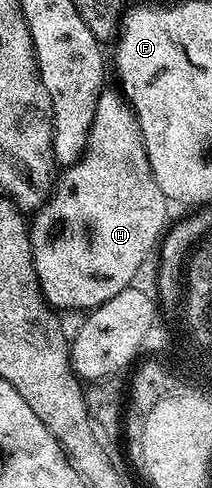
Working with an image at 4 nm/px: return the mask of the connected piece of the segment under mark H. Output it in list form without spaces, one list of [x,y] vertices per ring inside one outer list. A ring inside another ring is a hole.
[[[112,85],[105,86],[98,97],[98,109],[94,109],[94,125],[90,127],[90,137],[88,145],[80,156],[79,161],[73,167],[67,168],[57,178],[54,184],[54,190],[47,203],[35,212],[34,218],[30,223],[30,234],[32,236],[32,260],[34,261],[34,269],[38,277],[38,285],[44,294],[44,300],[54,309],[64,311],[76,311],[79,307],[83,309],[91,309],[100,307],[106,301],[110,301],[110,297],[114,297],[118,293],[122,293],[131,285],[132,271],[140,262],[141,255],[147,250],[149,243],[152,243],[154,234],[161,234],[166,227],[167,217],[163,214],[163,208],[168,204],[168,200],[162,193],[162,189],[158,189],[158,181],[154,181],[154,173],[150,169],[150,161],[148,154],[144,148],[144,138],[140,132],[140,126],[136,120],[136,114],[132,112],[132,105],[128,102],[123,90],[112,88]]]

